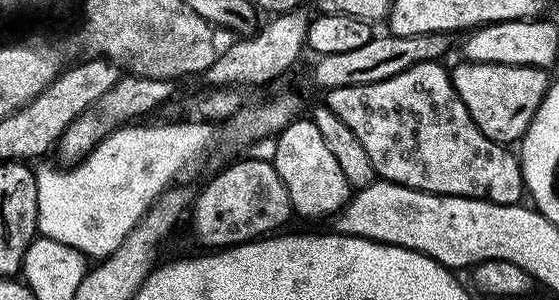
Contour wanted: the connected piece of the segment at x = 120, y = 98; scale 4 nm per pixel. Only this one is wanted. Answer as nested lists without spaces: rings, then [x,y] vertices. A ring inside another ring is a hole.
[[[125,73],[118,80],[118,84],[114,84],[114,88],[110,88],[110,92],[102,96],[102,100],[98,100],[86,112],[78,115],[60,137],[58,151],[60,150],[61,156],[65,158],[65,163],[80,162],[104,138],[124,126],[135,123],[139,114],[148,114],[151,110],[158,109],[171,96],[172,86],[174,82],[171,78],[143,78],[141,74]]]

